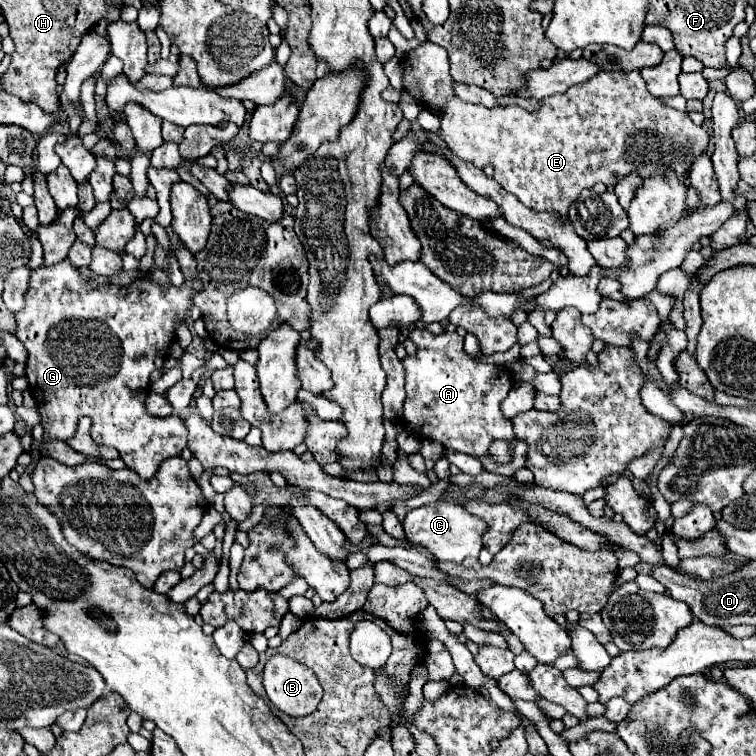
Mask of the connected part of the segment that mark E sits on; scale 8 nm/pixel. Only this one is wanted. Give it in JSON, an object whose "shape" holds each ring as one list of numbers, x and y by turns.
{"shape":[[637,70,633,72,599,72,599,76,593,76,587,84,583,86,577,86,577,88,569,88,569,92,561,94,561,96,549,96,541,102,541,108,537,112,527,112,519,106,499,106,499,108,485,108,485,106,479,106,479,104,467,104,463,100,459,100,457,96,452,96,447,100,447,108,445,108,445,114,443,114,443,120,441,120,441,136,443,140,447,140,447,146,461,158,461,160,469,160,473,162,475,166,483,168,485,164,493,164,495,166,495,172,493,172,493,178,511,194,515,194,523,204,527,204,531,210,553,210,553,212,559,212,561,216,567,216,567,208,571,202,575,202,575,198,581,194,581,190,585,188,591,188,595,182,603,182,605,186,615,186,617,180,629,176,631,172,637,172,643,180,647,180,653,170,657,172,657,168,663,168,663,170,673,170,677,180,687,184,687,174,689,174,689,168,693,164,693,160,701,154,707,152,707,146,709,146,709,134,703,126,697,126,691,122,691,118,687,116,687,112,679,112,679,110,673,110,669,106,665,106,663,102,659,102,655,96,649,94,647,86,645,86,645,80,641,78,641,74]]}

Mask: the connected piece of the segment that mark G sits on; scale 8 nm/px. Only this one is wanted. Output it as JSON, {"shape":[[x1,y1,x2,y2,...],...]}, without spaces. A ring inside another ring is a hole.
{"shape":[[179,246,177,260,185,282,181,288,157,286,149,278,141,278,129,286,97,286,93,288,87,278,69,260,53,264,49,268,35,268,31,272,29,292,25,296,25,308,17,312,17,338,25,344,29,358,25,376,29,380,29,390,37,402,41,414,41,424,45,428,45,440,69,440,75,436,77,422,81,416,93,420,91,438,99,446,113,446,119,450,127,467,135,470,142,478,149,480,157,470,157,464,165,458,179,456,187,446,187,430,179,416,171,414,161,420,145,412,145,396,149,394,149,376,153,370,161,368,167,358,169,342,175,340,175,318,185,320,191,308,191,298,201,290,201,282,195,276,193,254]]}

